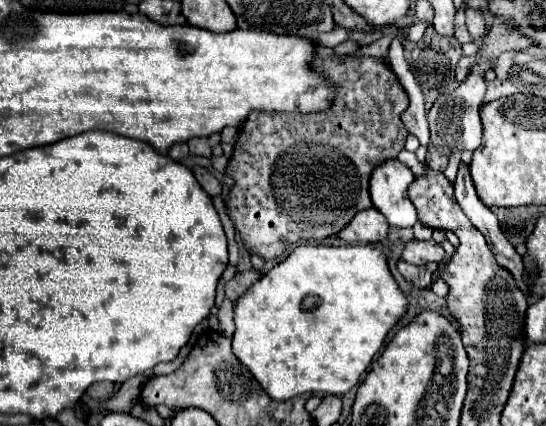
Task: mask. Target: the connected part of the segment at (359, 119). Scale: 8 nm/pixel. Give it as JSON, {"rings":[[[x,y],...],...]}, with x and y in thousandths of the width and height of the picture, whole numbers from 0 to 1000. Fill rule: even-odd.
{"rings":[[[608,117],[601,136],[579,136],[575,155],[593,169],[601,188],[619,197],[612,249],[597,263],[564,272],[553,272],[549,263],[462,263],[440,300],[429,362],[414,390],[414,408],[429,423],[414,469],[421,516],[436,535],[454,587],[473,592],[484,610],[513,601],[531,573],[549,563],[590,568],[615,554],[645,507],[674,493],[681,484],[674,451],[678,404],[700,380],[725,371],[744,338],[747,305],[740,300],[733,268],[747,254],[747,221],[707,136],[615,127]]]}

